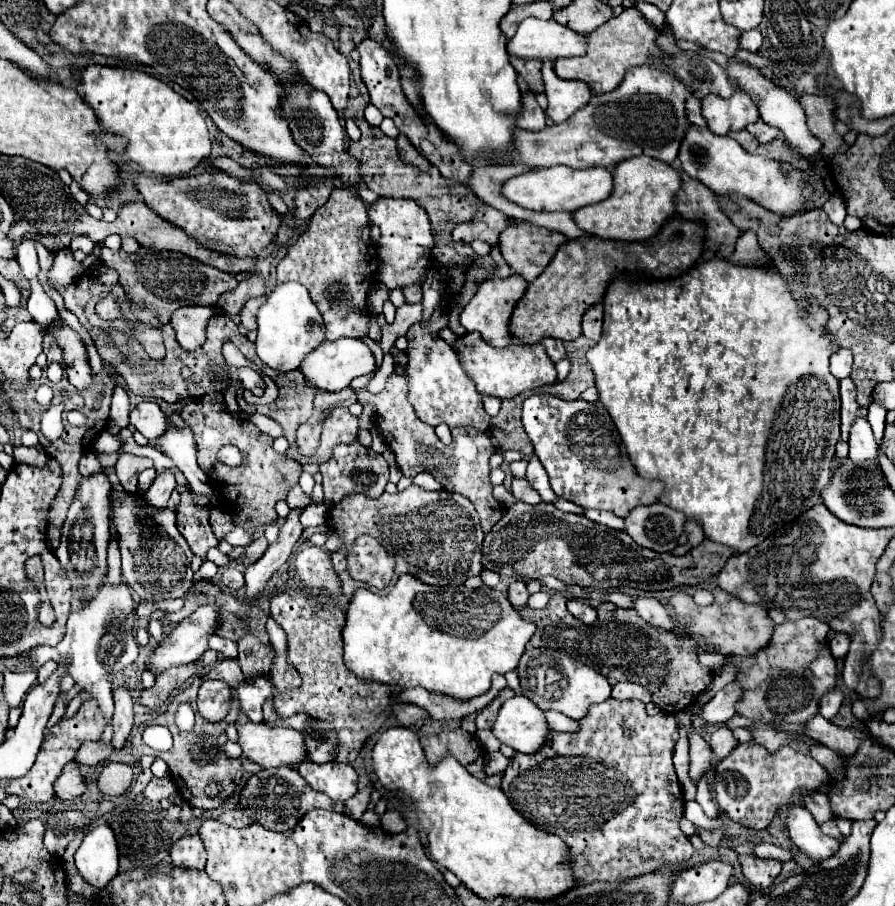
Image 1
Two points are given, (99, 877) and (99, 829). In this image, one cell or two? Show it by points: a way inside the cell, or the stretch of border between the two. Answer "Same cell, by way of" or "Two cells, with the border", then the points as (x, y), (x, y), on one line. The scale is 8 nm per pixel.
Same cell, by way of (106, 854)

